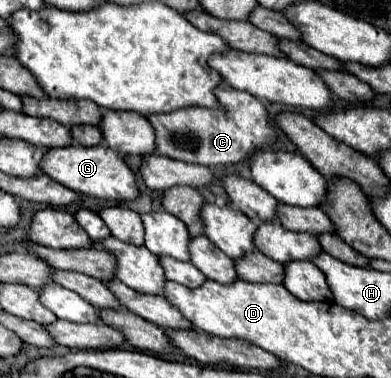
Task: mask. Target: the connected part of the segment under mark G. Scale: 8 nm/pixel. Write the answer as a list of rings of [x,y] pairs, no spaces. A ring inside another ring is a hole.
[[[72,143],[62,149],[58,147],[46,149],[42,157],[42,173],[82,195],[108,199],[108,201],[132,201],[138,197],[136,177],[132,169],[124,163],[124,159],[116,151],[112,151],[106,145],[82,147],[82,145]]]

